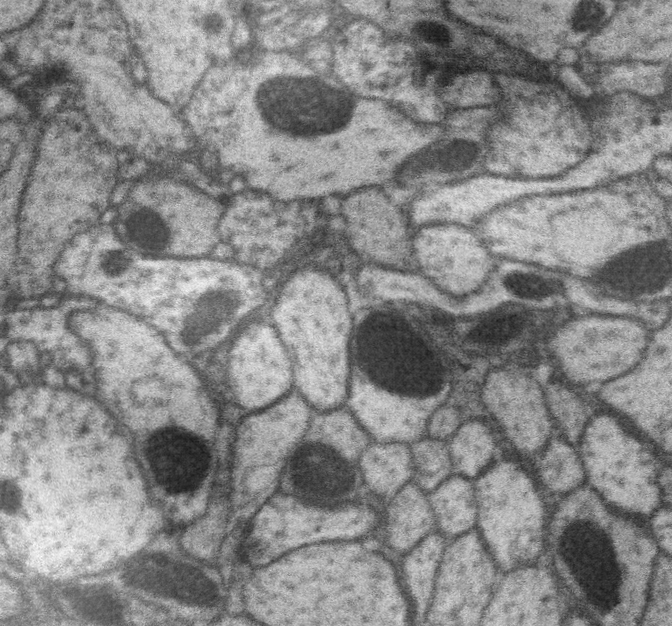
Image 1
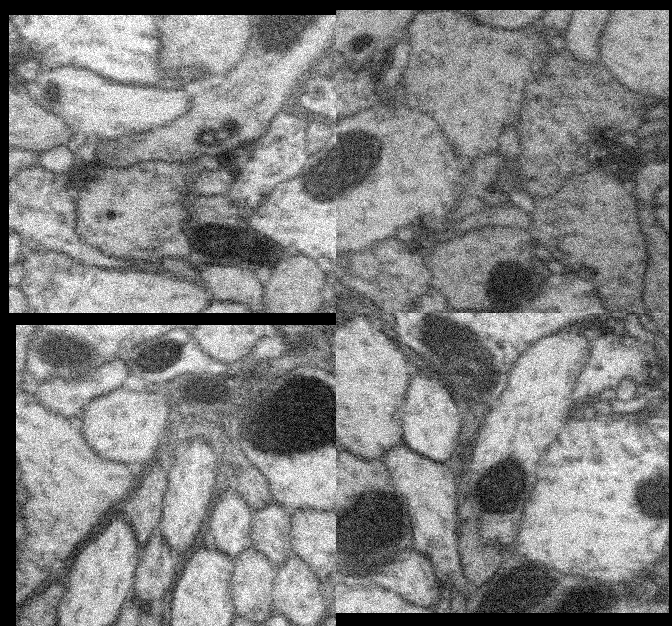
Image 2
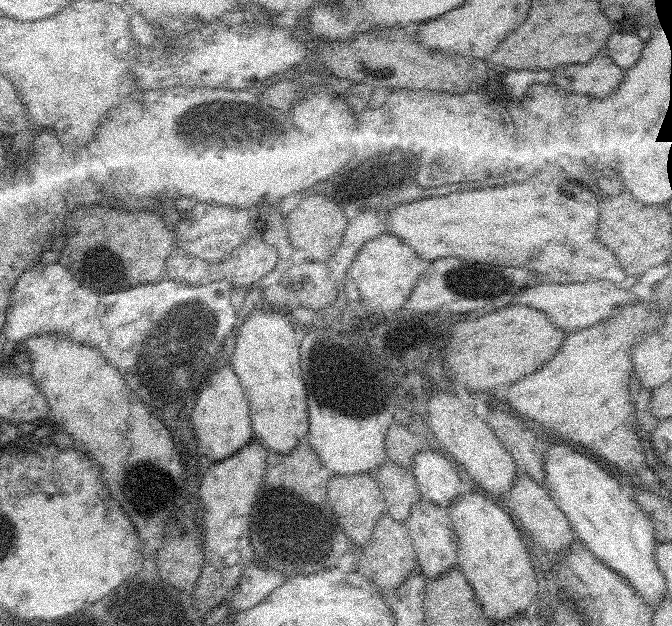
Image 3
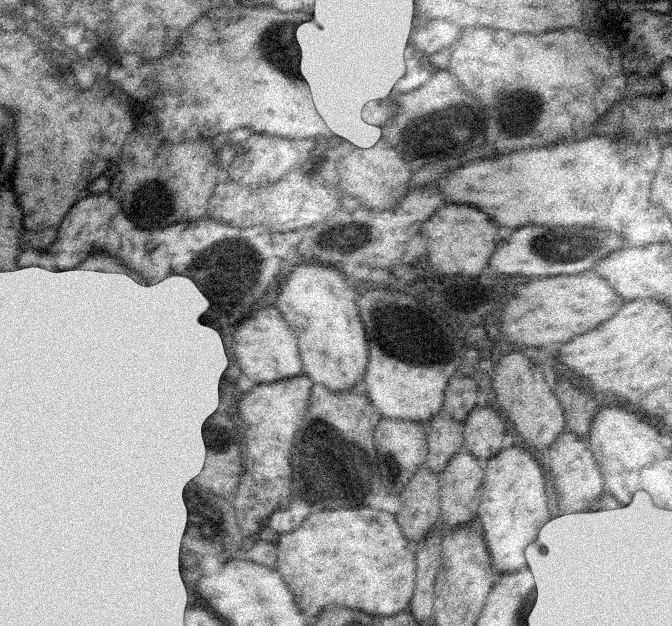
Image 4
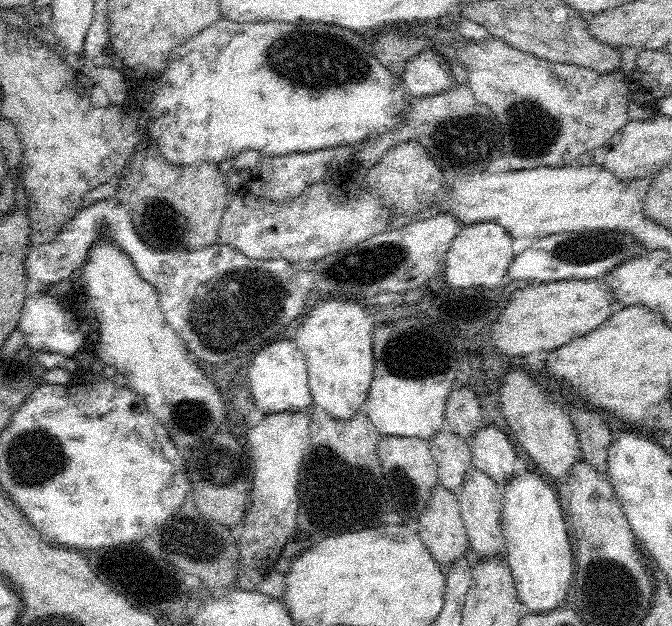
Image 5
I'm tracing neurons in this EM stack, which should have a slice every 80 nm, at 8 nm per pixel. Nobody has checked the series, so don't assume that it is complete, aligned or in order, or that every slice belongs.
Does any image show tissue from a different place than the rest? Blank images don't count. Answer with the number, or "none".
none

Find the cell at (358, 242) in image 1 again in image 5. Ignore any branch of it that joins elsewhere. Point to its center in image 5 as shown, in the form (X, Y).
(408, 176)

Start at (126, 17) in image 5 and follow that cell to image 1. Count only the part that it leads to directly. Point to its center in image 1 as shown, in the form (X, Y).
(174, 25)

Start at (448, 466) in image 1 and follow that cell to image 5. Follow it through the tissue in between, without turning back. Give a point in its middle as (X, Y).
(452, 455)

